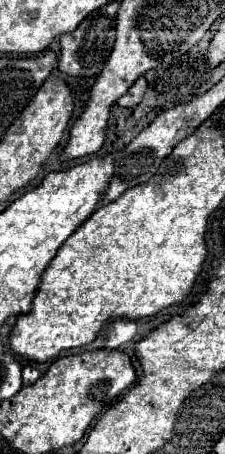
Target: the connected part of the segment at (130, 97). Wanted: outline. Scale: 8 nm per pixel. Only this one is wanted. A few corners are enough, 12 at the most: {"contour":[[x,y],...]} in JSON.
{"contour":[[145,77],[117,101],[121,107],[135,107],[141,101],[147,81]]}

